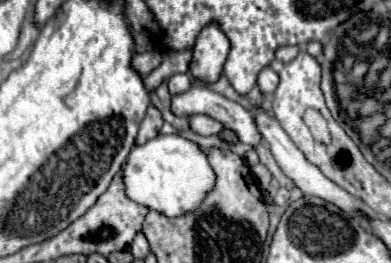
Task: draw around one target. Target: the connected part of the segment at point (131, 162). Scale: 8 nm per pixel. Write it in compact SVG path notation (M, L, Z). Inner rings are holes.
M155 136L145 144L135 144L121 168L127 196L147 208L159 210L165 216L181 216L201 204L205 192L213 188L213 170L209 168L205 152L191 140L173 136Z

